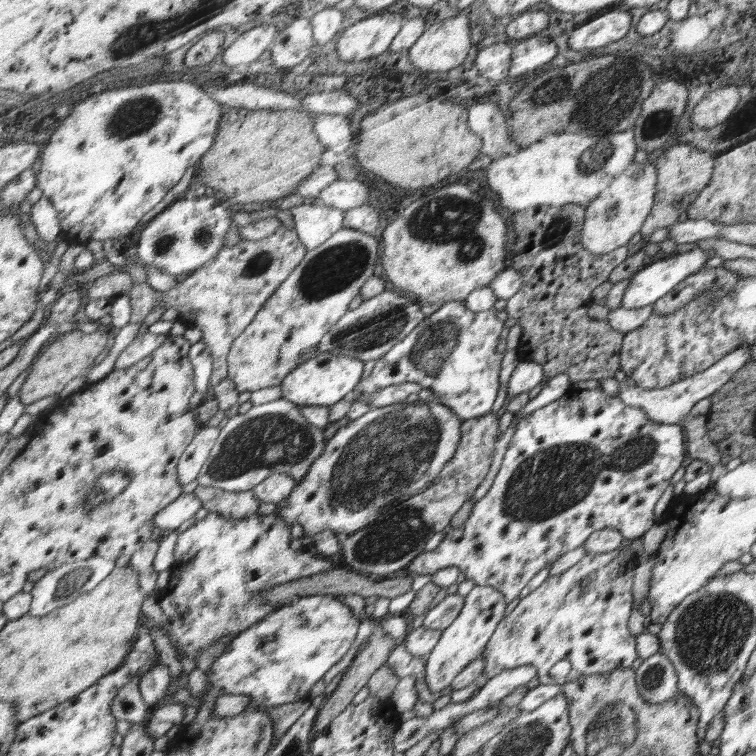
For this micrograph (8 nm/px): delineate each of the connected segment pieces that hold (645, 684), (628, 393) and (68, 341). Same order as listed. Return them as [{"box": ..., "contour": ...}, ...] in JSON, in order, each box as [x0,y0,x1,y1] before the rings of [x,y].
[{"box":[635,652,679,704],"contour":[[[660,652],[645,658],[635,671],[639,694],[645,702],[659,704],[670,701],[679,693],[678,672],[675,665]]]},{"box":[618,346,752,424],"contour":[[[740,346],[740,349],[732,351],[723,357],[711,369],[704,370],[703,373],[696,373],[682,381],[675,382],[670,386],[659,389],[641,389],[636,384],[620,383],[618,398],[630,406],[642,408],[647,412],[647,418],[654,422],[664,422],[666,424],[677,424],[682,420],[682,416],[689,414],[692,406],[704,398],[711,397],[721,386],[724,386],[732,375],[740,368],[743,368],[752,357],[750,356],[751,346]]]},{"box":[20,328,113,404],"contour":[[[98,328],[93,333],[86,334],[81,330],[72,330],[62,334],[54,342],[50,343],[47,350],[39,356],[38,361],[32,366],[30,378],[26,380],[20,393],[20,399],[24,404],[34,404],[38,400],[50,398],[60,394],[72,380],[89,374],[95,370],[99,362],[107,354],[113,343],[109,328]]]}]

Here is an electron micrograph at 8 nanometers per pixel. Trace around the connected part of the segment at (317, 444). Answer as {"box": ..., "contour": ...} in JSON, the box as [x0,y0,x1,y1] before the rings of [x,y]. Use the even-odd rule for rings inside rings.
{"box":[195,397,326,492],"contour":[[[280,397],[230,417],[220,429],[216,444],[195,480],[197,486],[228,492],[250,490],[268,476],[280,472],[286,472],[298,483],[308,474],[312,462],[324,454],[326,442],[322,430],[304,418],[296,403]]]}

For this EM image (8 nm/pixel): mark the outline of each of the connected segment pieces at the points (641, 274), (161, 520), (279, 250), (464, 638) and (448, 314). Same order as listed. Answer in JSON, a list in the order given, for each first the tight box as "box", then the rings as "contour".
[{"box":[620,248,710,308],"contour":[[[700,248],[686,252],[685,254],[673,254],[664,259],[651,262],[643,266],[631,277],[628,289],[624,292],[620,307],[622,308],[642,308],[643,306],[654,306],[660,298],[667,296],[675,287],[682,284],[691,274],[703,269],[710,251],[703,251]]]},{"box":[156,492,202,531],"contour":[[[197,492],[181,494],[168,509],[165,509],[156,517],[156,527],[162,527],[171,531],[176,530],[182,522],[192,518],[202,507]]]},{"box":[129,224,307,386],"contour":[[[281,224],[267,238],[241,241],[236,246],[220,250],[218,257],[188,274],[185,280],[178,281],[167,292],[154,290],[150,282],[137,284],[129,293],[133,303],[131,322],[144,322],[158,306],[168,310],[176,308],[187,328],[195,327],[201,331],[201,340],[206,343],[212,356],[213,372],[209,381],[210,386],[214,386],[227,378],[227,357],[236,337],[244,332],[278,286],[300,265],[307,252],[295,230]]]},{"box":[424,585,507,694],"contour":[[[475,585],[467,594],[458,616],[452,621],[450,626],[442,631],[438,644],[426,656],[427,660],[424,663],[426,676],[424,678],[428,689],[433,694],[439,694],[472,661],[475,661],[476,658],[480,657],[480,654],[483,654],[490,637],[494,634],[496,626],[498,626],[498,622],[502,620],[504,612],[506,612],[506,606],[507,599],[504,598],[503,593],[492,586]]]},{"box":[345,301,504,421],"contour":[[[451,301],[425,317],[416,328],[388,350],[365,379],[345,397],[351,404],[369,402],[372,393],[387,386],[415,382],[429,388],[444,406],[451,407],[464,421],[483,417],[492,410],[500,387],[499,373],[503,354],[496,352],[504,322],[496,318],[492,307],[482,312],[472,312],[464,301]]]}]

